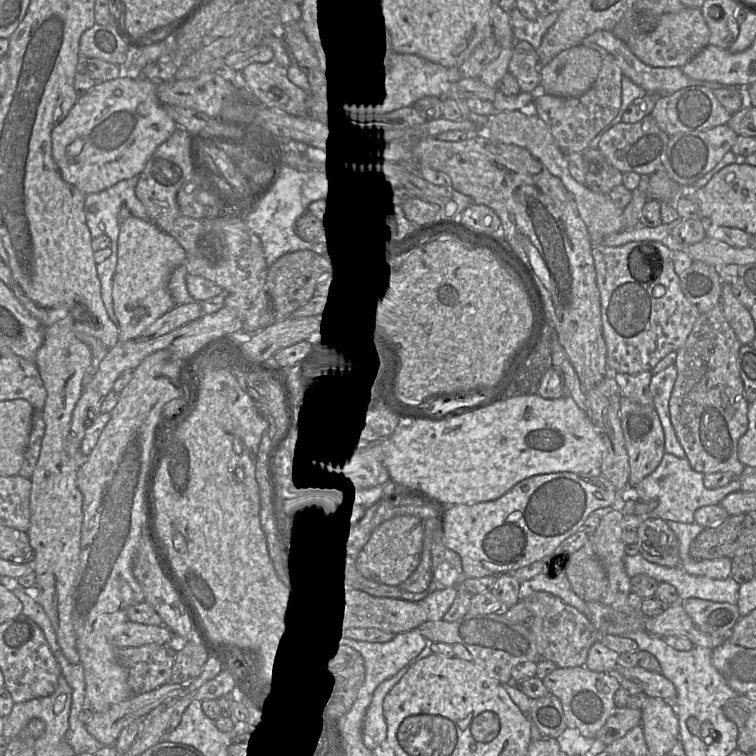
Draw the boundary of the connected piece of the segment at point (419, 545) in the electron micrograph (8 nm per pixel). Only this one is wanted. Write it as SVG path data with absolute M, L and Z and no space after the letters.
M401 515L378 526L362 553L362 569L372 579L399 586L419 565L423 549L422 521L412 515Z

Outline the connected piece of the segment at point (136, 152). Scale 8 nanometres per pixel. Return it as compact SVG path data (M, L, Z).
M124 74L113 80L99 82L78 98L65 119L51 133L52 156L63 180L85 195L98 193L119 181L139 175L159 145L178 128L157 96L157 83L143 76Z

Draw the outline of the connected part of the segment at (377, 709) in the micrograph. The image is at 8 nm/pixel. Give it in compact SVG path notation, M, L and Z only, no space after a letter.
M409 664L405 665L397 674L383 681L373 693L363 727L363 743L370 750L379 747L386 740L387 724L383 713L383 700L387 693L399 682L409 668Z

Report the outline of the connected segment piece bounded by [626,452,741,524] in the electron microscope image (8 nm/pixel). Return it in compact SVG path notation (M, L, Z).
M665 452L659 466L646 476L635 487L626 487L626 498L640 499L641 501L657 500L657 507L649 514L649 517L658 517L666 522L694 523L694 513L697 509L720 504L729 494L741 490L739 478L735 478L728 485L708 489L704 486L705 474L692 469L686 458L678 458L673 454Z

